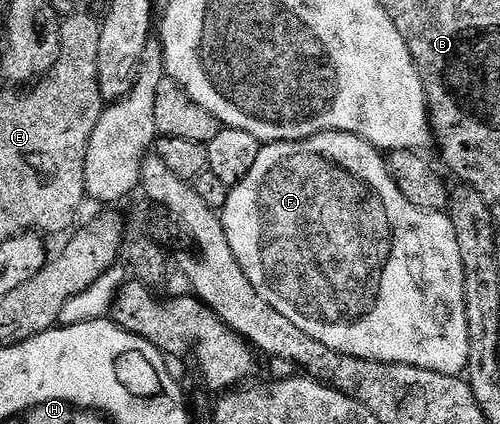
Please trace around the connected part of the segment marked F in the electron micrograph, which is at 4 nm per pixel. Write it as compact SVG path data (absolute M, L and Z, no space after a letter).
M321 133L300 141L276 141L263 144L258 152L252 171L244 180L230 189L229 197L220 210L222 225L228 235L229 246L236 255L242 270L259 291L265 288L266 269L278 288L278 293L291 305L297 323L302 328L309 326L308 319L328 319L328 328L320 325L309 326L312 339L320 339L324 347L332 347L369 361L383 361L389 365L411 365L428 371L436 371L453 377L465 374L469 361L469 325L465 301L465 267L461 258L460 243L457 242L451 218L445 212L430 212L414 206L397 185L391 166L383 150L357 137L355 133Z

